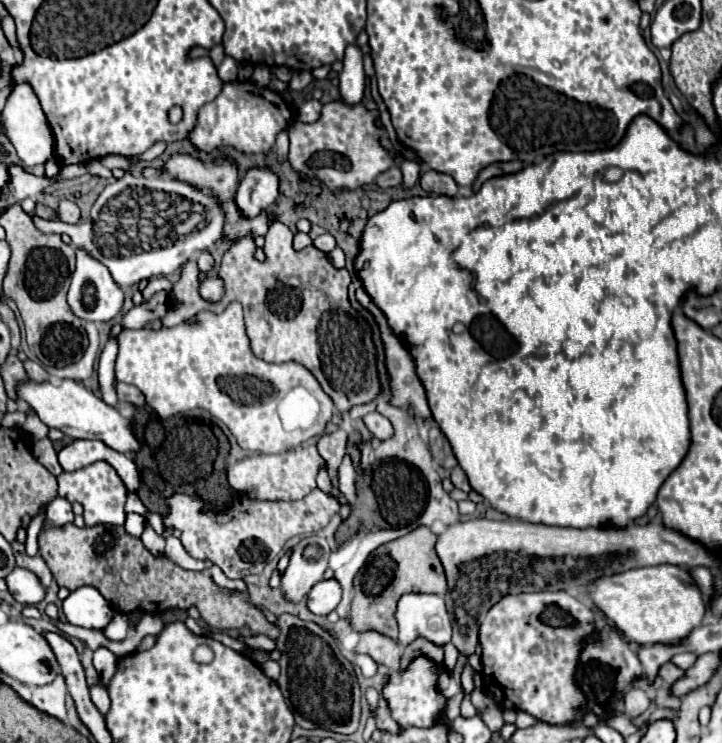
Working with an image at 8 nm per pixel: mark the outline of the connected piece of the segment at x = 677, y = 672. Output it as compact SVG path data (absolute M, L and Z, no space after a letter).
M670 662L662 664L662 666L660 666L660 670L658 670L658 676L664 680L664 684L672 684L672 682L676 682L682 674L684 674L684 670L676 668L676 666L674 666L674 664L670 664Z

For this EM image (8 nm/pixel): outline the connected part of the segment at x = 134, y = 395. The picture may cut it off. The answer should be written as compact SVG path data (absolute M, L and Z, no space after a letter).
M118 382L116 384L116 392L118 392L118 400L126 400L134 406L144 406L144 394L136 388L136 386L130 386L130 384L124 384L124 382Z

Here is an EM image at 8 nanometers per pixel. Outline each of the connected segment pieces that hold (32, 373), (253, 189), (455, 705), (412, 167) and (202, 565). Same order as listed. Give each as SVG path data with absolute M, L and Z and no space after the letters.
M26 360L26 362L24 362L24 366L26 366L26 372L28 372L28 378L30 378L30 380L44 382L44 380L48 380L48 378L50 378L50 376L48 376L48 372L46 372L40 364L36 364L36 362L32 362L32 360Z
M264 168L248 170L236 192L236 206L242 216L258 216L264 208L270 208L278 196L278 176Z
M462 690L452 698L452 702L446 706L446 712L444 712L444 722L452 722L460 715L460 704L462 702Z
M400 156L400 168L402 168L402 174L404 174L402 186L404 186L404 190L410 190L410 188L418 182L418 178L420 178L420 166L418 166L416 162L404 160L404 158Z
M173 535L166 538L166 542L164 555L186 570L202 571L213 565L209 560L196 560L190 557L180 540Z

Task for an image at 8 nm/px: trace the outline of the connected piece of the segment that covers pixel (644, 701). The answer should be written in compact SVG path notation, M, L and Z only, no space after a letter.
M630 688L624 696L626 696L626 714L630 718L638 718L652 704L652 700L648 698L648 694L644 690L638 690L638 688Z

